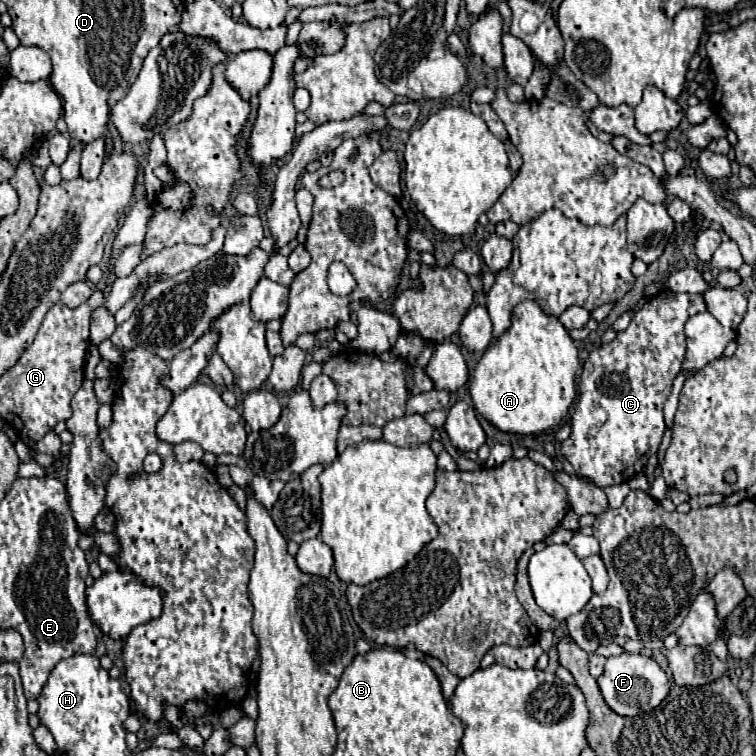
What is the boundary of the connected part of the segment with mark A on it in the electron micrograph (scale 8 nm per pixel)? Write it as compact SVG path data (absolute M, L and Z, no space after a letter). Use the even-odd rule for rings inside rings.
M521 301L513 309L509 329L477 361L469 393L477 413L497 429L519 435L541 433L567 415L575 399L577 369L577 347L559 319L547 315L535 301Z

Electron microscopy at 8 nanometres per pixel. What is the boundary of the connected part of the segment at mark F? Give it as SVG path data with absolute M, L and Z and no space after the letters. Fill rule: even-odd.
M623 653L619 657L609 657L607 663L605 663L605 671L597 679L597 683L599 683L599 689L601 689L607 705L615 713L625 715L625 717L635 717L635 715L641 715L641 713L649 713L669 693L667 673L651 657L635 655L635 653Z

